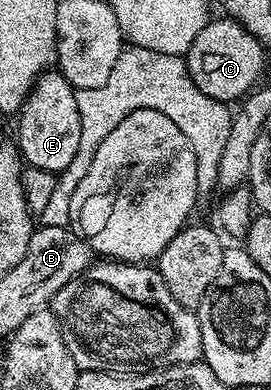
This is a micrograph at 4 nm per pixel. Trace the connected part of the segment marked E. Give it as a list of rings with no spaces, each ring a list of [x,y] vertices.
[[[56,70],[43,72],[17,116],[17,146],[24,162],[53,175],[63,172],[73,161],[81,136],[81,117],[77,92],[70,82]]]

